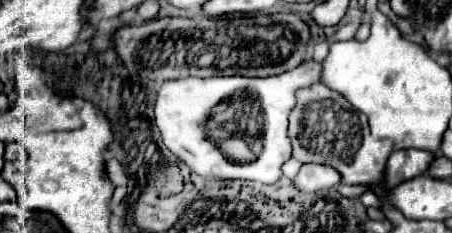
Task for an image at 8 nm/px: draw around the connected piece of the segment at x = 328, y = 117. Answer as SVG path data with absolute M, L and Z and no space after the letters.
M312 84L296 92L296 106L290 112L288 138L292 142L292 158L308 164L332 166L340 172L344 184L368 184L374 192L382 194L380 186L384 162L392 152L392 142L374 140L368 130L364 114L360 114L346 98L328 90L324 84Z

